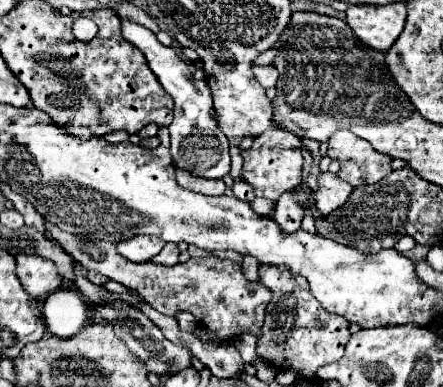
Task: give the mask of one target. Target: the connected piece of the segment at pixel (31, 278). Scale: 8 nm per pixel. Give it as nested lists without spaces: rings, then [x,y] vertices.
[[[17,255],[17,277],[23,289],[31,297],[47,297],[57,291],[61,285],[61,277],[53,265],[53,261],[37,257],[37,255]]]

